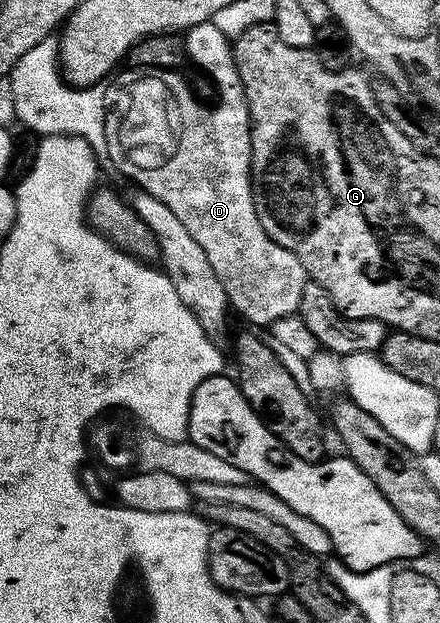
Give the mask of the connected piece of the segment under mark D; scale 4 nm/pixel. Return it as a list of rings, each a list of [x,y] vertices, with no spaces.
[[[212,20],[202,21],[191,29],[186,30],[185,53],[190,61],[192,59],[199,68],[206,72],[204,73],[206,80],[210,81],[213,86],[213,102],[215,101],[215,106],[210,109],[207,103],[204,103],[196,96],[192,86],[190,89],[183,82],[182,72],[174,69],[127,67],[127,70],[115,82],[110,83],[107,90],[107,126],[105,127],[105,135],[107,136],[109,155],[112,156],[115,168],[120,174],[123,172],[129,180],[136,181],[139,184],[136,186],[142,192],[153,195],[153,199],[161,199],[161,203],[165,203],[165,207],[169,207],[169,211],[173,211],[173,215],[177,215],[177,219],[181,219],[181,224],[189,230],[189,235],[193,235],[194,241],[201,246],[201,251],[205,251],[205,256],[209,258],[209,264],[213,266],[213,271],[217,271],[217,279],[221,279],[221,287],[225,287],[230,308],[234,312],[236,309],[245,320],[252,321],[255,325],[270,327],[275,321],[283,317],[298,314],[299,304],[301,303],[301,291],[305,291],[305,287],[309,284],[309,278],[305,267],[301,267],[297,255],[293,255],[288,249],[278,245],[265,231],[265,227],[261,227],[261,219],[257,215],[257,207],[253,199],[253,191],[251,190],[251,116],[249,115],[249,107],[247,106],[245,91],[241,83],[241,75],[237,71],[232,38],[222,34],[220,28],[215,27]]]

